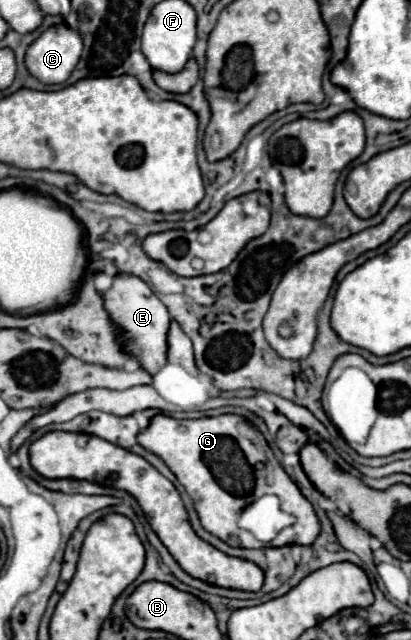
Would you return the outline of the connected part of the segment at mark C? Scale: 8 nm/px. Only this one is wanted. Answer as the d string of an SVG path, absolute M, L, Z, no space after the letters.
M66 24L48 28L26 50L26 68L42 84L62 84L80 60L82 38Z

